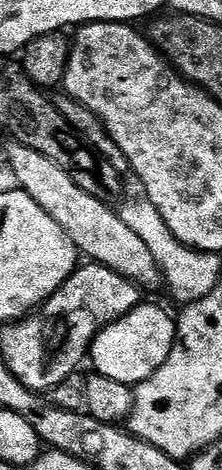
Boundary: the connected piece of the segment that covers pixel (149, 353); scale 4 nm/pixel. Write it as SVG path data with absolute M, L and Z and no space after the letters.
M141 304L133 308L133 312L109 324L93 340L89 362L95 365L94 373L109 376L109 380L117 380L132 388L149 380L149 376L169 360L169 352L173 352L176 325L176 319L170 318L159 306Z

